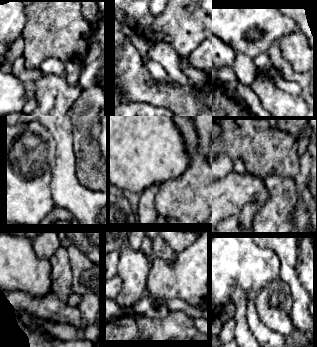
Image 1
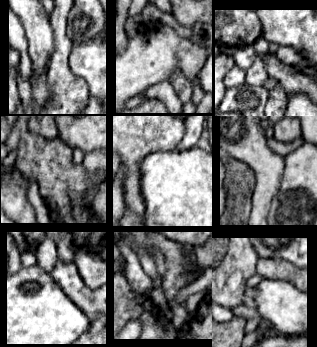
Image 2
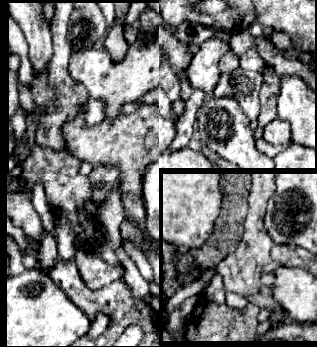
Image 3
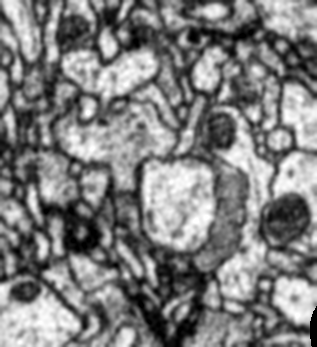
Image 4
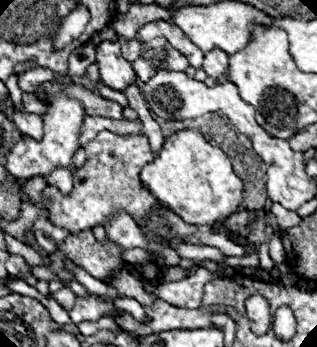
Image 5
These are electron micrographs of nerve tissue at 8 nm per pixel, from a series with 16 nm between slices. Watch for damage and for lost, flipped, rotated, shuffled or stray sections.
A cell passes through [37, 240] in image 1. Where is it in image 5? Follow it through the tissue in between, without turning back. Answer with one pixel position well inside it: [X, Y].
[216, 66]

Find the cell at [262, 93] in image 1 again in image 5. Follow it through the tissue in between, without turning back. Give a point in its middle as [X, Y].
[91, 310]

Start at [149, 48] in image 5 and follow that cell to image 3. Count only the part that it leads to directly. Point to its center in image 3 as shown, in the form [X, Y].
[242, 85]

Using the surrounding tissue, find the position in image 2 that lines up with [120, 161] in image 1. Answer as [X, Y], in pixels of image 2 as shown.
[205, 182]

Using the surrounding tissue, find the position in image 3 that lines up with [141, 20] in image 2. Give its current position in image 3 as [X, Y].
[140, 25]

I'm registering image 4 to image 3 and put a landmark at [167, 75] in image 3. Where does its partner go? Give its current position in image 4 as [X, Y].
[169, 81]

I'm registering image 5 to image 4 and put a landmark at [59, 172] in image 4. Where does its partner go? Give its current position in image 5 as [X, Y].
[90, 246]

